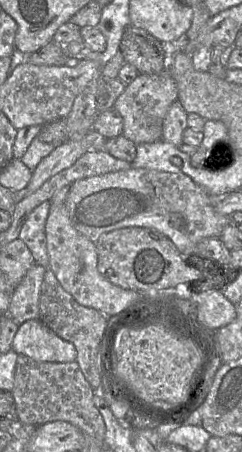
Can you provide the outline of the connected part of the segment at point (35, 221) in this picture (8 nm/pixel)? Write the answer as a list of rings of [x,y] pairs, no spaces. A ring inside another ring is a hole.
[[[44,201],[29,214],[18,238],[32,253],[35,263],[48,268],[45,223],[50,209],[50,201]]]

